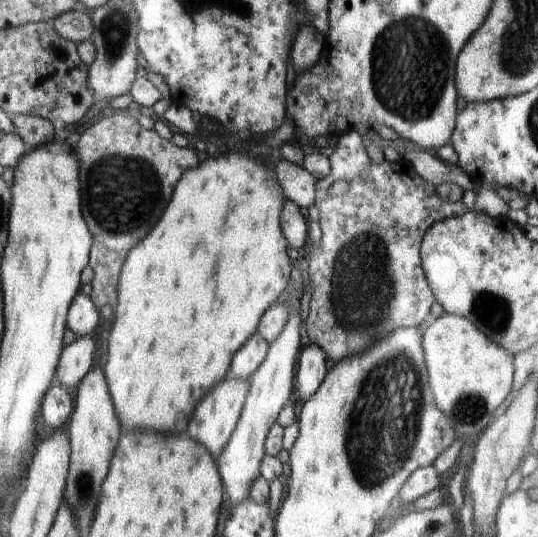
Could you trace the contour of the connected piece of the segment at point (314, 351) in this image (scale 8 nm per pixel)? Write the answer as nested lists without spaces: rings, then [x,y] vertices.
[[[318,344],[302,345],[297,359],[298,371],[295,373],[294,403],[297,413],[308,398],[320,387],[326,377],[329,363],[326,354]]]

